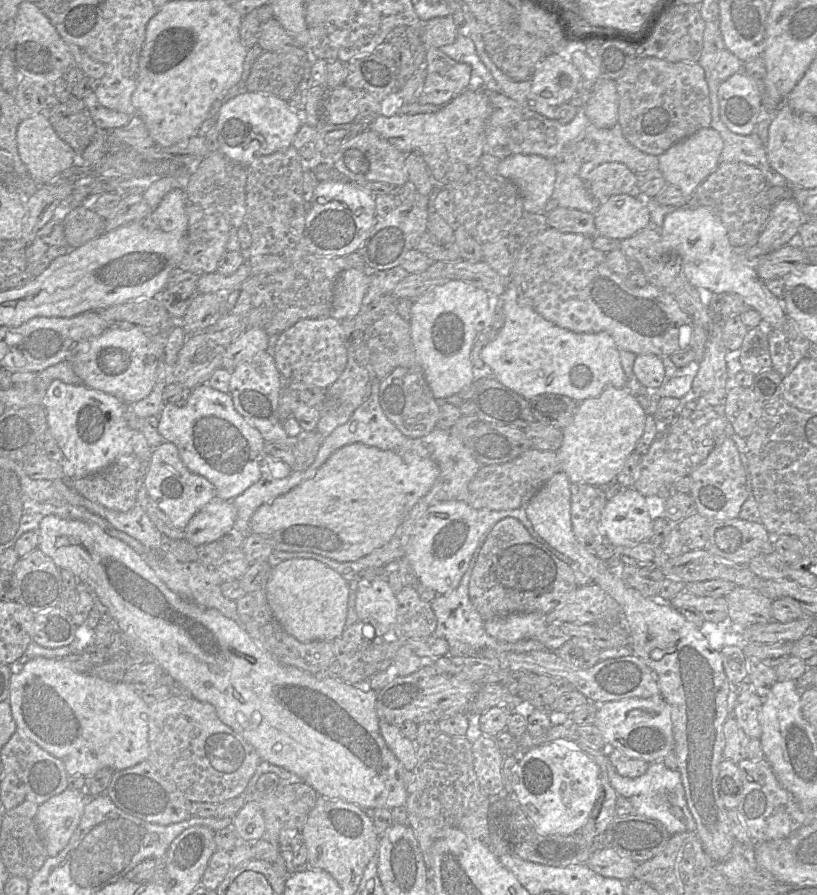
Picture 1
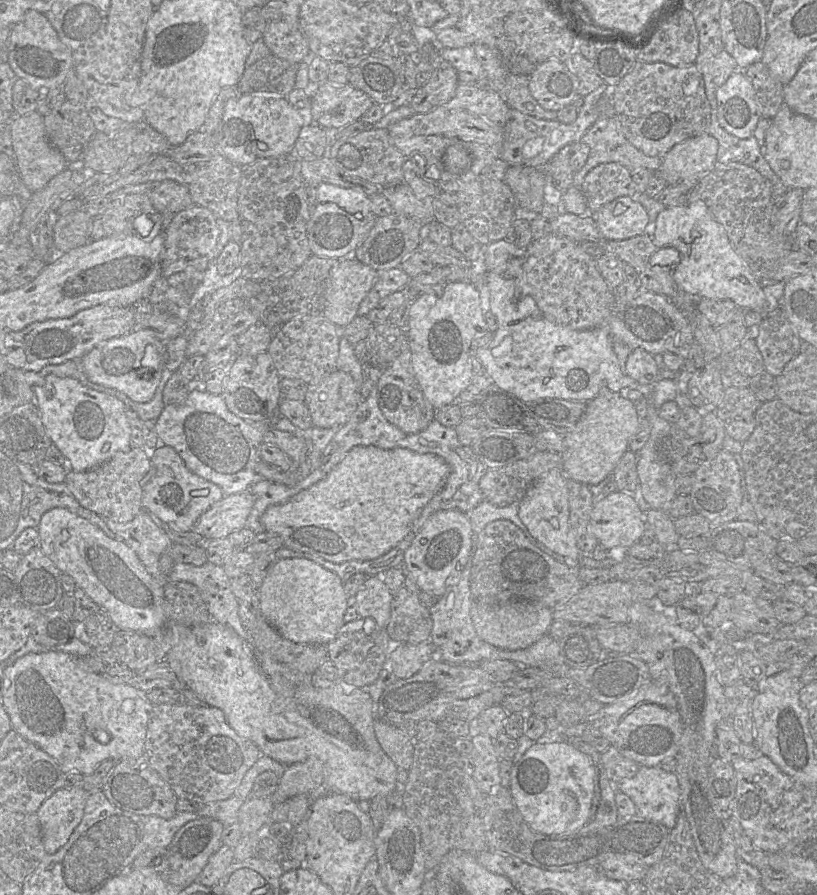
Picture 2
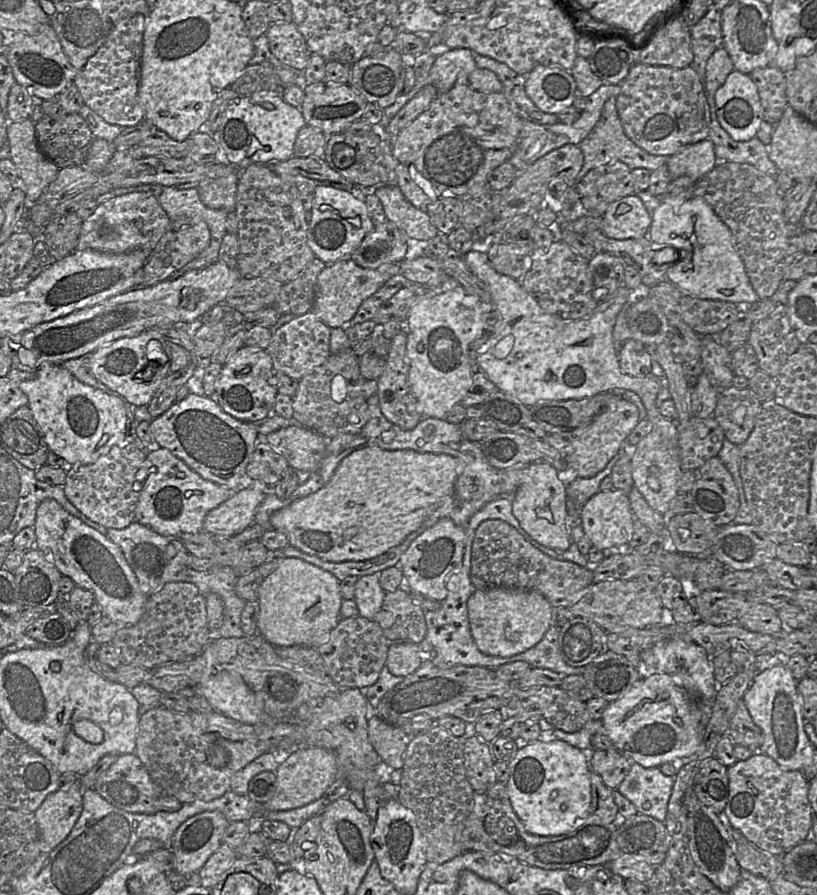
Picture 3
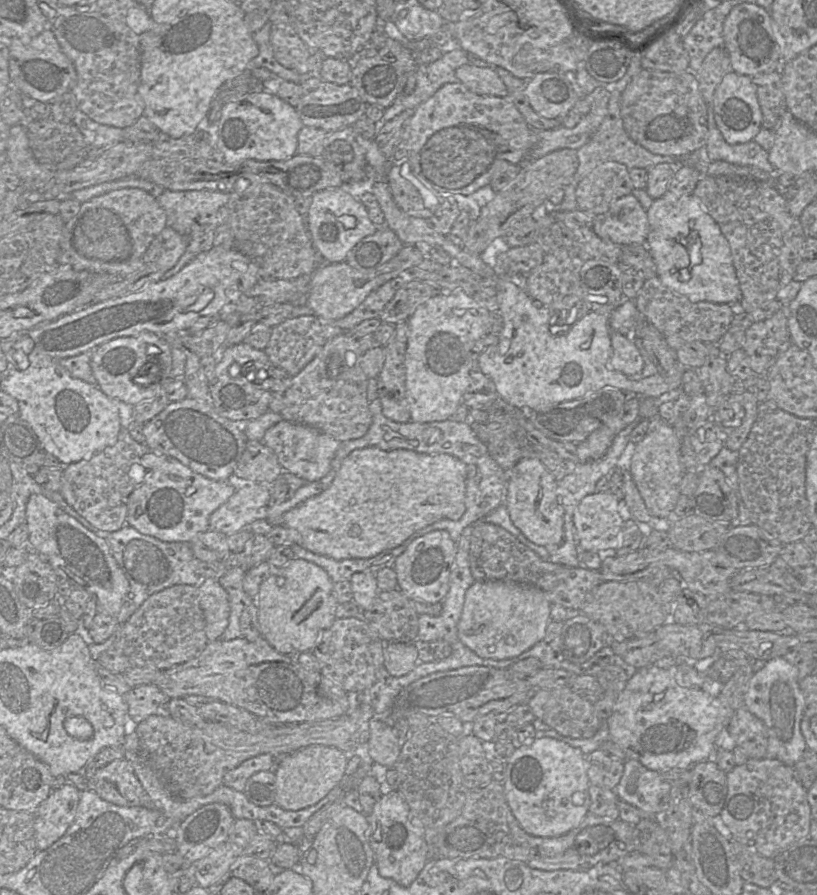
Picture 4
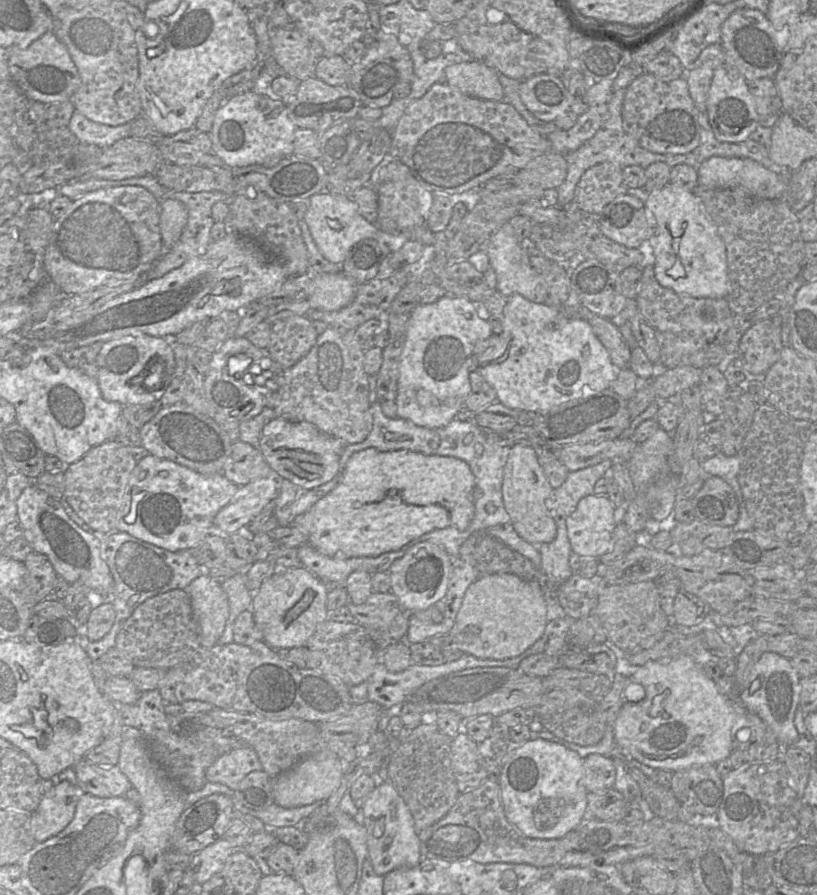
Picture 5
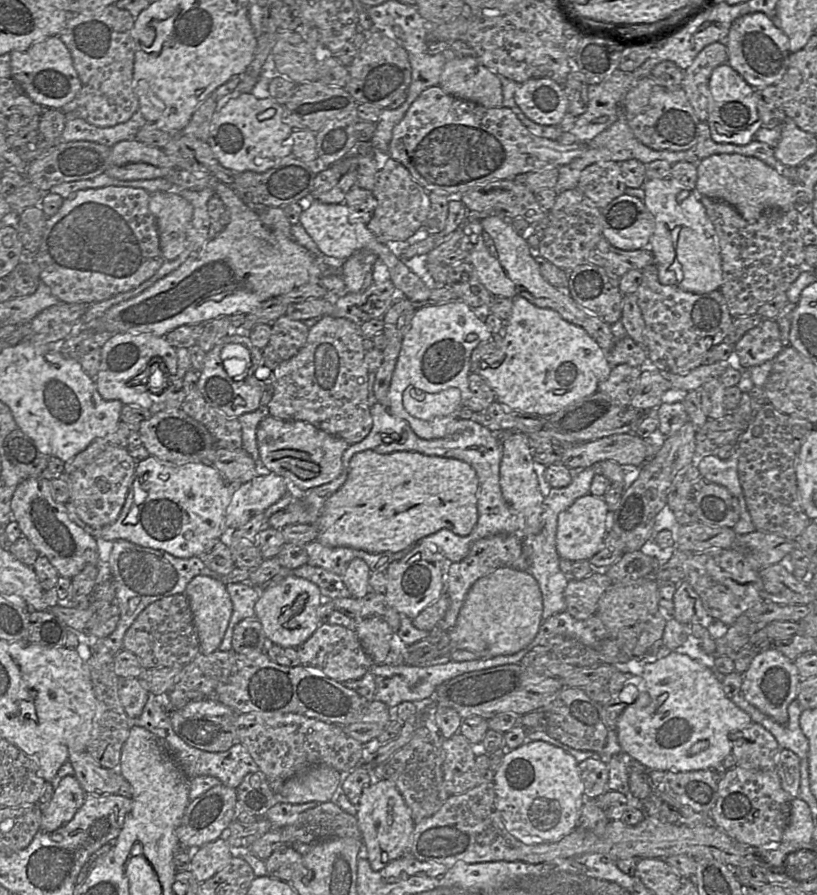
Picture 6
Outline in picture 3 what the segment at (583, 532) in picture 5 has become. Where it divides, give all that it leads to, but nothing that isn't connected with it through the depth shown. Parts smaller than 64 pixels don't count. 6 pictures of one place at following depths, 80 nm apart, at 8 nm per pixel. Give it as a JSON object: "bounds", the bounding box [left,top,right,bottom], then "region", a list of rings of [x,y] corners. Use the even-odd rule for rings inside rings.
{"bounds":[581,490,634,550],"region":[[[623,490],[597,492],[581,508],[581,519],[585,534],[592,546],[605,550],[614,546],[628,544],[632,533],[634,516],[630,507],[628,493]]]}

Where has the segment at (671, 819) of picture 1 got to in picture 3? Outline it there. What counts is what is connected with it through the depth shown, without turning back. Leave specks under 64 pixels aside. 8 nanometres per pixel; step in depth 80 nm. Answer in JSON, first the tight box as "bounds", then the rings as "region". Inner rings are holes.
{"bounds":[616,763,674,822],"region":[[[631,763],[628,774],[616,790],[635,805],[639,814],[664,822],[674,783],[674,776],[663,774],[659,767],[644,768],[637,763]]]}

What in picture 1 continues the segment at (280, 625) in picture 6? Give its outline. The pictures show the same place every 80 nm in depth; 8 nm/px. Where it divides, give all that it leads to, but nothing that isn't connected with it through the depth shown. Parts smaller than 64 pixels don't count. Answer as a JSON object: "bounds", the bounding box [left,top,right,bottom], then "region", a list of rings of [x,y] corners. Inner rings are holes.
{"bounds":[265,558,348,642],"region":[[[307,558],[284,560],[271,568],[265,590],[273,616],[299,642],[332,642],[346,628],[348,582],[322,562]]]}

